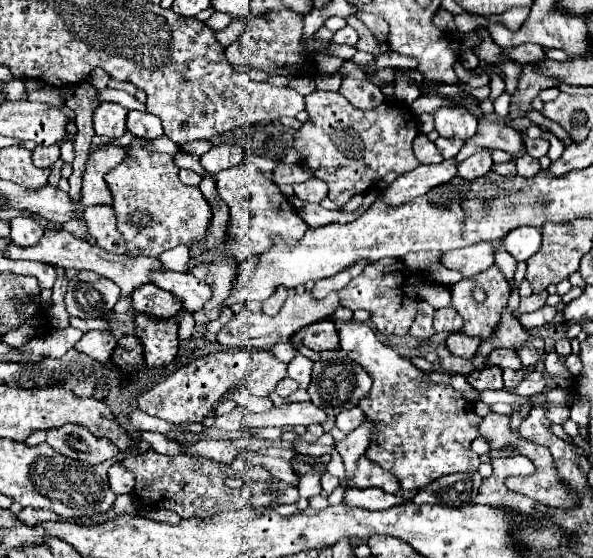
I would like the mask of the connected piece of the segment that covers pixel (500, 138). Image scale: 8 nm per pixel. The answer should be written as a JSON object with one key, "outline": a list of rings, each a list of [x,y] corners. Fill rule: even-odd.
{"outline":[[[480,116],[478,134],[466,142],[466,146],[454,159],[457,164],[460,164],[470,154],[474,154],[474,150],[480,150],[480,148],[498,148],[498,150],[504,150],[504,152],[510,152],[516,156],[516,154],[520,154],[520,146],[522,146],[520,132],[512,130],[504,122],[488,122],[486,118]]]}

